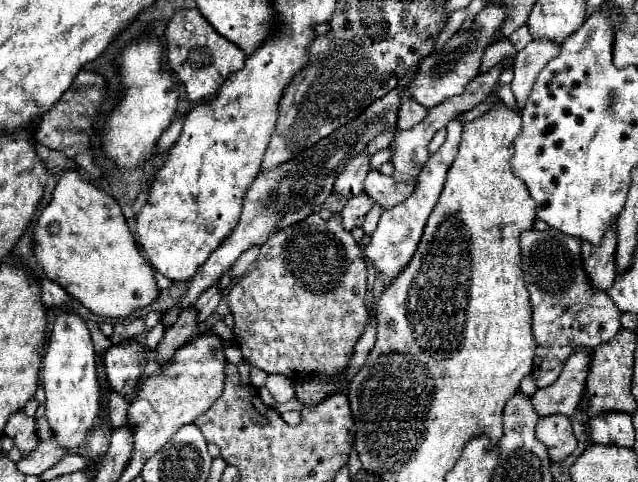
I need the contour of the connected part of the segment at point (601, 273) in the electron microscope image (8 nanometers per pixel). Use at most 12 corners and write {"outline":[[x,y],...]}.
{"outline":[[616,225],[582,241],[584,269],[602,291],[616,279]]}

